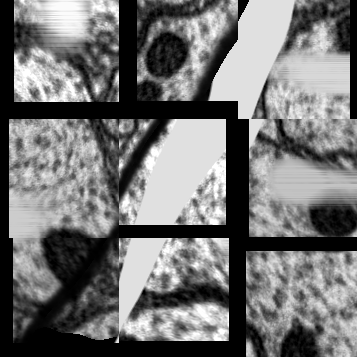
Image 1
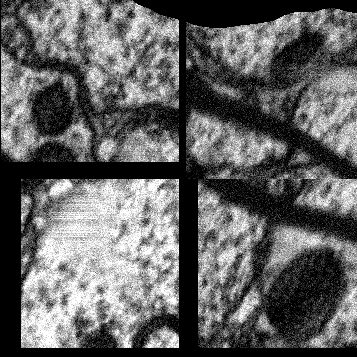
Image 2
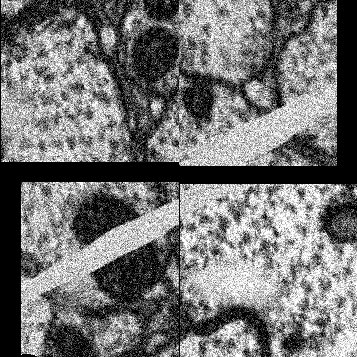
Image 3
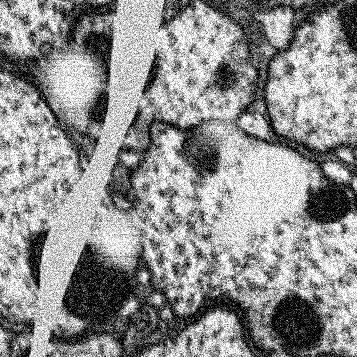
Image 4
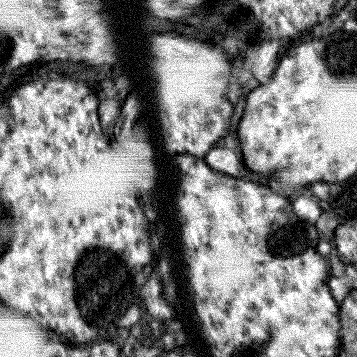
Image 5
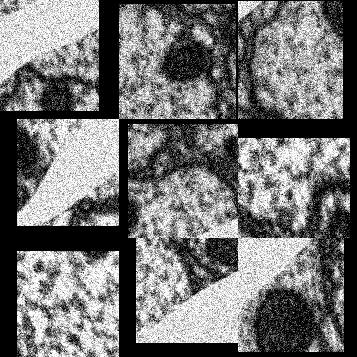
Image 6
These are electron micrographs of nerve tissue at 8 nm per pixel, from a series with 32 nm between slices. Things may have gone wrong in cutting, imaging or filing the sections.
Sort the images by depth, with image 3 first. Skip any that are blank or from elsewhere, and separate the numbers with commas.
3, 2, 6, 5, 1, 4

